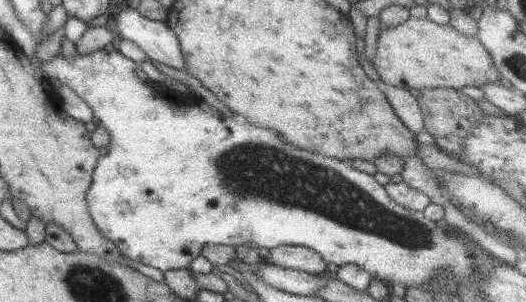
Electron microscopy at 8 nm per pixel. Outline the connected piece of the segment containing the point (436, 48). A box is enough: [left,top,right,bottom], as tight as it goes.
[374,16,501,91]

